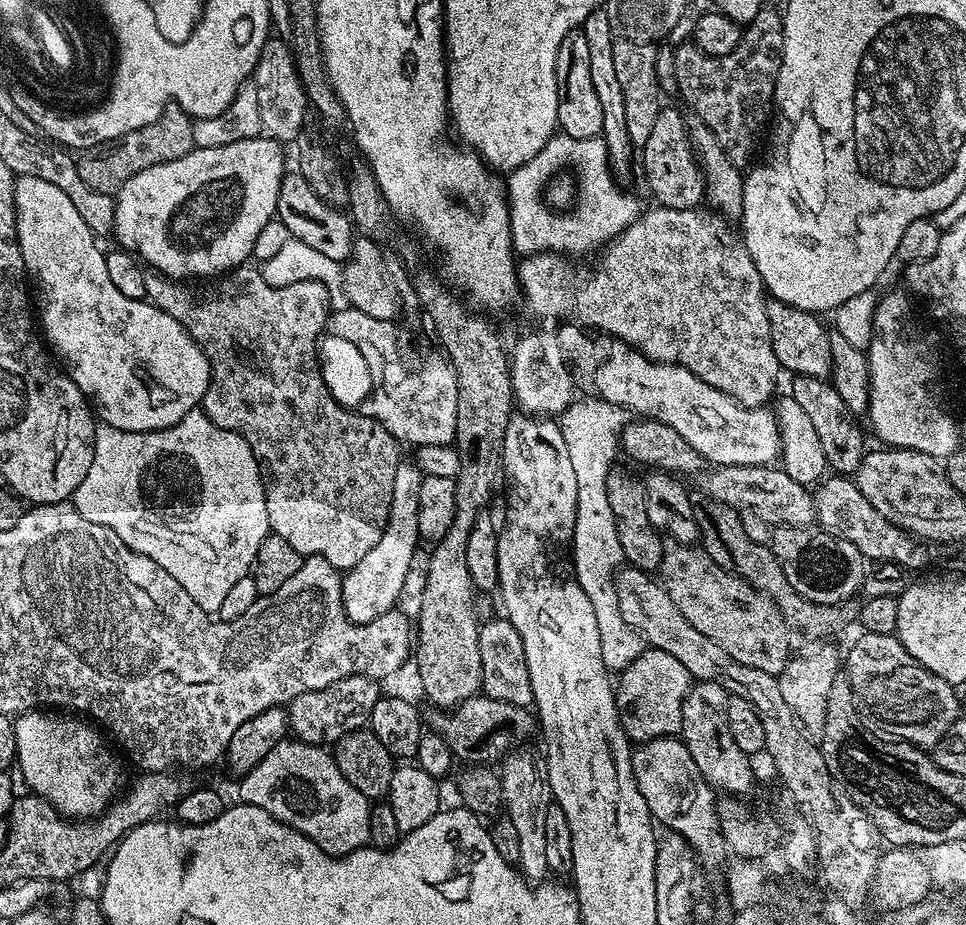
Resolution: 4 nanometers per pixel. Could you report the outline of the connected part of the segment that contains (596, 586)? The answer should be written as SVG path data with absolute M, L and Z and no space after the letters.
M573 402L558 420L570 460L574 462L574 478L578 478L578 506L570 541L570 560L574 565L574 578L582 590L586 590L586 598L590 598L590 606L594 606L594 618L598 618L602 662L610 670L623 670L644 653L646 645L640 633L628 627L624 621L614 579L618 569L625 563L625 558L622 542L618 538L614 510L610 510L606 478L609 470L617 463L621 413L615 404L599 403L588 405Z

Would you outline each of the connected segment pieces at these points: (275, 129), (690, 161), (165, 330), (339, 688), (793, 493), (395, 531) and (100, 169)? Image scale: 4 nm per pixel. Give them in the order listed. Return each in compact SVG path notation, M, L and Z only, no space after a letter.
M280 38L274 40L273 44L272 41L265 43L262 61L257 65L254 73L254 84L256 80L256 104L254 104L254 110L260 116L261 129L271 139L281 142L287 142L287 140L296 142L300 139L306 128L304 127L304 119L307 118L308 112L310 113L309 100L307 92L300 81L299 74L296 72L296 64L289 45Z
M661 107L650 138L642 142L644 148L644 176L657 205L670 210L700 208L705 199L705 182L697 155L688 137L688 121L676 108Z
M16 176L14 203L16 204L16 240L22 250L24 266L27 275L34 281L35 287L36 284L40 287L38 320L42 325L43 335L54 352L54 347L56 347L55 355L57 357L60 355L64 359L63 367L78 386L78 390L82 390L84 397L90 401L95 415L111 428L117 428L123 432L156 432L159 428L169 428L177 424L187 412L193 411L203 401L206 390L212 382L212 365L208 363L208 356L200 349L200 345L189 334L188 329L182 327L174 318L170 318L170 314L166 314L160 308L155 308L153 304L148 303L147 299L131 300L126 298L126 295L122 294L121 290L118 290L118 287L110 282L105 253L96 249L97 237L88 229L86 222L82 222L82 214L78 214L74 202L70 202L70 198L66 198L66 194L62 194L62 190L58 190L58 186L53 186L51 182L45 182L42 178Z
M347 676L322 690L303 692L286 705L286 719L297 741L319 745L325 736L335 742L346 732L360 730L369 723L369 716L382 692L376 689L377 681L370 676Z
M716 466L705 471L699 477L703 495L714 498L718 502L728 504L737 510L747 510L758 515L769 526L787 526L790 528L809 527L814 520L814 498L811 491L794 480L791 471L780 469L780 466Z
M402 462L394 474L394 494L390 498L390 514L382 530L382 538L343 577L342 602L354 624L365 624L397 607L396 599L408 580L412 559L416 556L416 544L421 543L418 530L418 490L422 473L415 463Z
M173 107L154 122L138 126L138 130L130 130L110 142L81 151L76 160L76 169L90 190L112 196L120 191L123 184L130 182L130 178L142 174L142 170L150 170L150 166L162 166L162 162L174 162L190 154L195 147L193 117L188 115L185 108Z

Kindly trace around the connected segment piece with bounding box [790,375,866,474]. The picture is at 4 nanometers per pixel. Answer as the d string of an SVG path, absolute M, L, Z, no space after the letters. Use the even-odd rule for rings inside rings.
M793 375L791 380L791 403L798 403L802 409L806 410L807 417L811 418L811 424L815 426L815 433L822 442L827 467L836 474L854 474L866 451L864 434L852 421L855 420L853 419L854 414L848 409L846 402L838 398L838 390L834 390L827 379L819 380L813 376Z

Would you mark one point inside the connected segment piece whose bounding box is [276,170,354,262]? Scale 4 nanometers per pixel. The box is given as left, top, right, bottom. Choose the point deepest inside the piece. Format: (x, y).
(327, 229)

